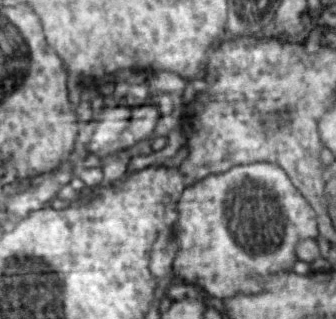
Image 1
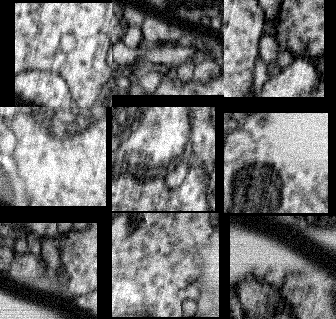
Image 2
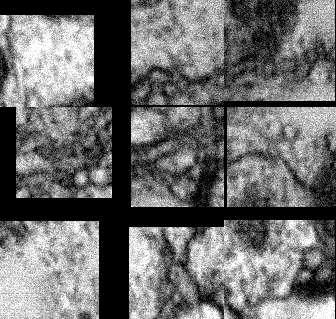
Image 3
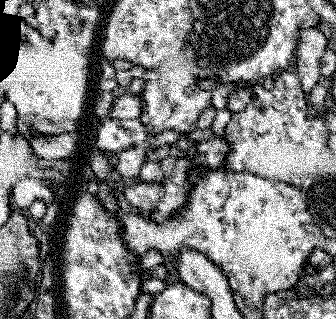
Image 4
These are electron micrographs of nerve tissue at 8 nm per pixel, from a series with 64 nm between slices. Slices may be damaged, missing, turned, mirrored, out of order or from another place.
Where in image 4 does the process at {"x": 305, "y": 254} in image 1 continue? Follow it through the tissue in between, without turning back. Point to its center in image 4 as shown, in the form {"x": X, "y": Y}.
{"x": 319, "y": 259}

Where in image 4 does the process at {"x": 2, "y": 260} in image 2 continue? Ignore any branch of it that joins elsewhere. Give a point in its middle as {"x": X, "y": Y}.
{"x": 127, "y": 107}

